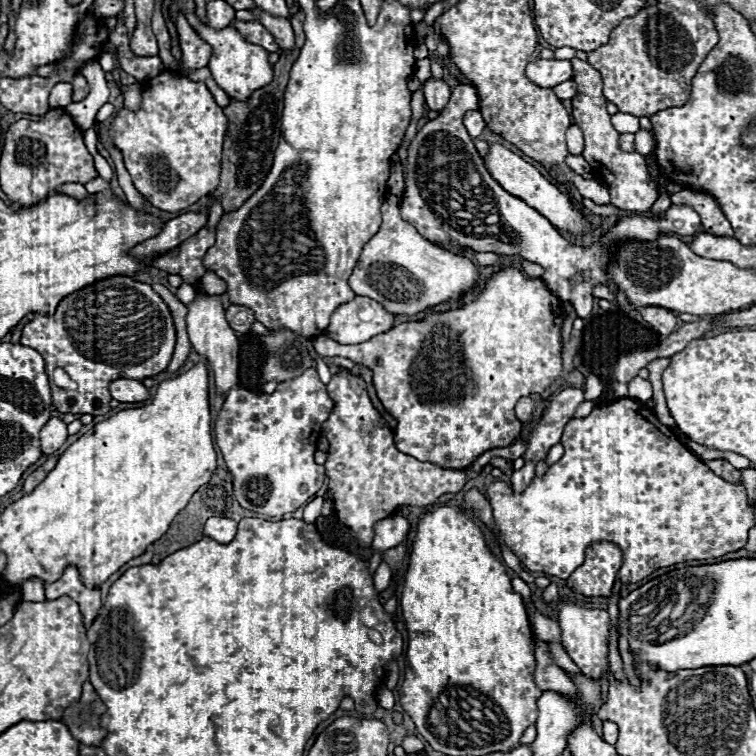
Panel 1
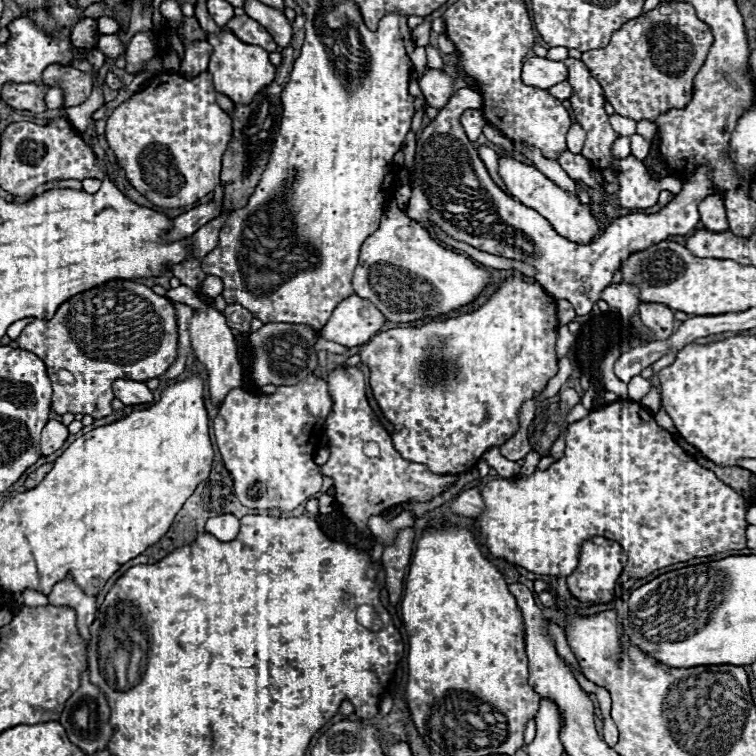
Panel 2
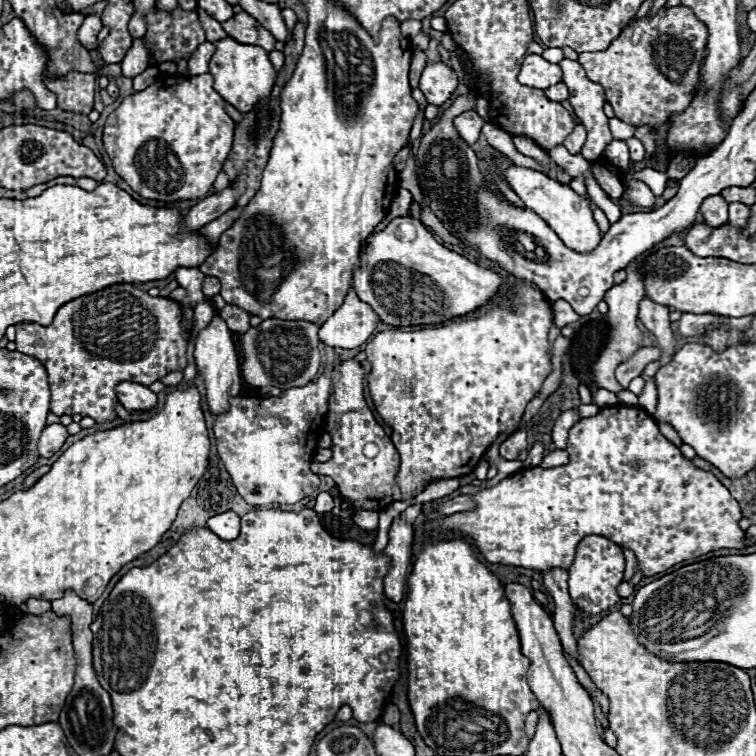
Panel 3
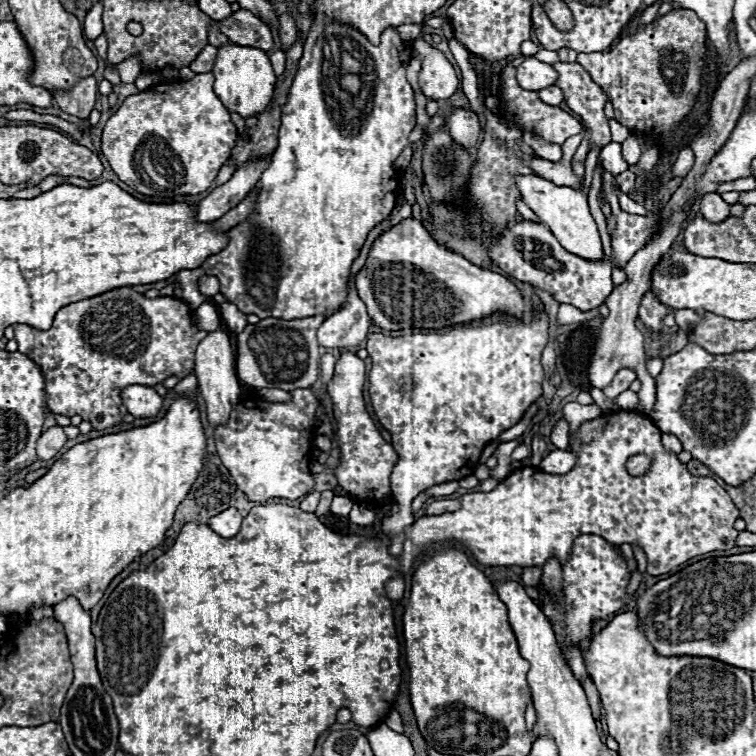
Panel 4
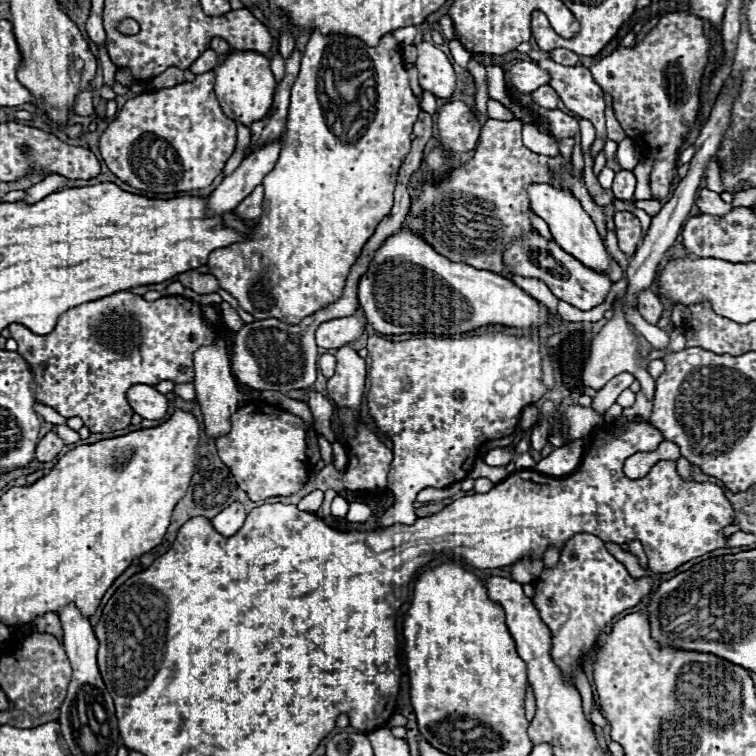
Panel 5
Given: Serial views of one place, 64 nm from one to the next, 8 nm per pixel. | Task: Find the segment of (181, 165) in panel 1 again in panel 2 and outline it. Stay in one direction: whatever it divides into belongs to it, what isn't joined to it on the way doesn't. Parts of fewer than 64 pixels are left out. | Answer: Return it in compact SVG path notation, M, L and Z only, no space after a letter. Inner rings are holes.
M176 74L154 76L148 86L120 104L106 122L106 140L124 168L128 182L154 206L182 208L204 198L220 184L220 160L232 132L230 116L216 104L212 76L200 74L192 80L180 80Z

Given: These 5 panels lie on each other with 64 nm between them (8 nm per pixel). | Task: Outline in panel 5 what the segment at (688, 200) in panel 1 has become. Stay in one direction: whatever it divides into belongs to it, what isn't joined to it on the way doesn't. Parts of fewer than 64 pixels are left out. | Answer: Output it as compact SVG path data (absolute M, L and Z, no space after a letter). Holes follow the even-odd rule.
M700 188L696 206L700 208L702 214L708 214L708 216L724 216L724 212L728 212L728 208L732 208L732 204L726 204L720 198L720 194L710 192L708 188Z

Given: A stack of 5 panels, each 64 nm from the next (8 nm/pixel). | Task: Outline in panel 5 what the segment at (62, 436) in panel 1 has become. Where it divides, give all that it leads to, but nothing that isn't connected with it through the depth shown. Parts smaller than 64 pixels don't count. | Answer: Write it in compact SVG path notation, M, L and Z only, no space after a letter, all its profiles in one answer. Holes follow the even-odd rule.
M48 432L44 438L40 438L38 446L36 446L36 458L42 462L48 462L52 458L56 458L56 454L62 450L64 440L56 434L56 432Z

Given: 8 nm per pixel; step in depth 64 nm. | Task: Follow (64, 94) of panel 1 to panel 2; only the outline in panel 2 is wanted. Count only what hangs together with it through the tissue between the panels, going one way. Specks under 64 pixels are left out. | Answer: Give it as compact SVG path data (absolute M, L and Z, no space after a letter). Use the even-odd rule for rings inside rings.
M58 86L50 88L50 90L46 92L44 100L46 100L46 106L48 106L50 110L54 110L54 108L62 108L62 106L64 106L64 96L62 96L62 88L58 88Z

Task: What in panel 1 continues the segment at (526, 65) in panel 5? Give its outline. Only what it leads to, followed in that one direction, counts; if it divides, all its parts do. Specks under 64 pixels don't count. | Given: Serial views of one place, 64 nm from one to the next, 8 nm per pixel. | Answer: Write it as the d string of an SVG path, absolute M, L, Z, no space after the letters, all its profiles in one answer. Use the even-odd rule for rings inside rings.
M534 60L526 68L526 76L542 88L552 88L552 84L572 78L572 64L570 60Z

